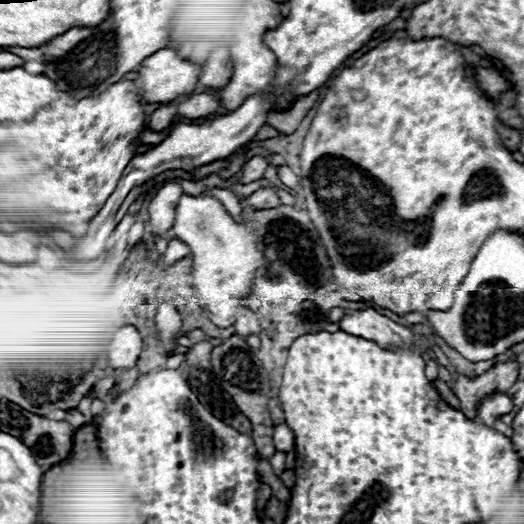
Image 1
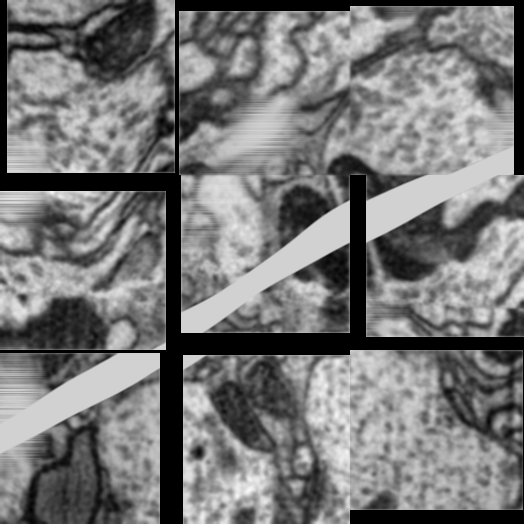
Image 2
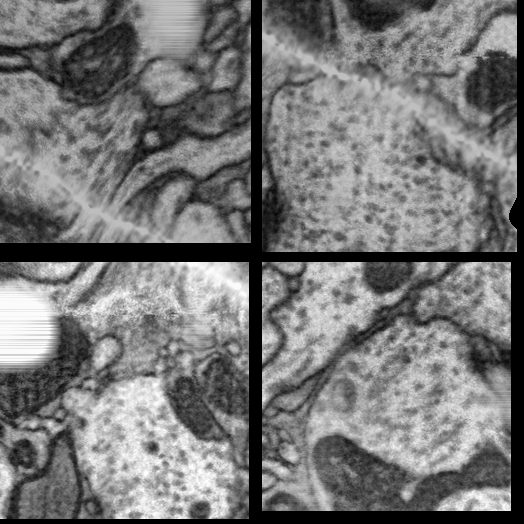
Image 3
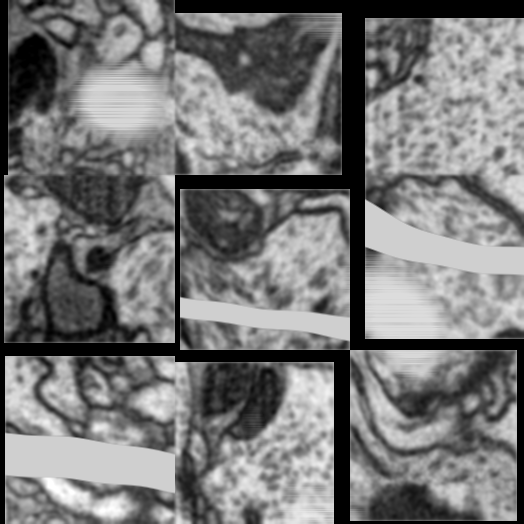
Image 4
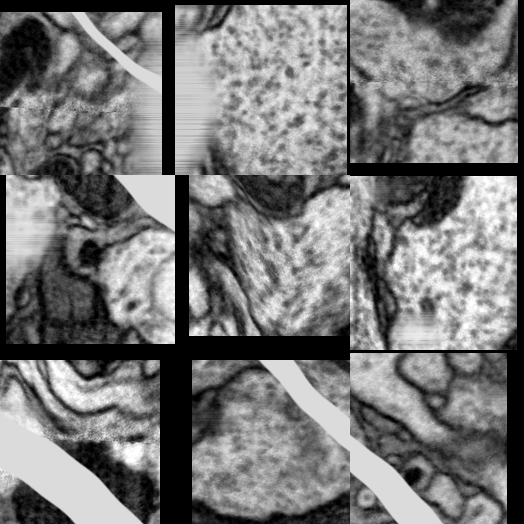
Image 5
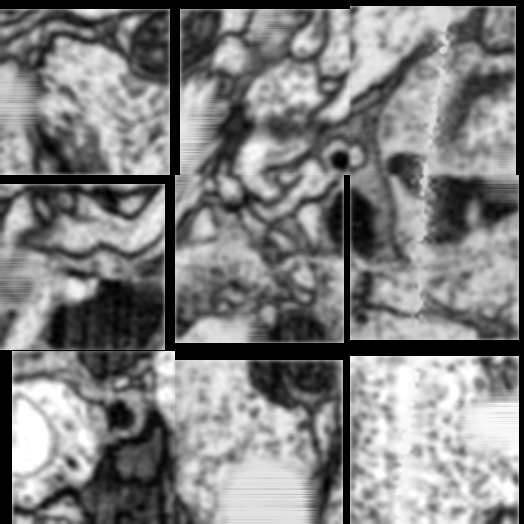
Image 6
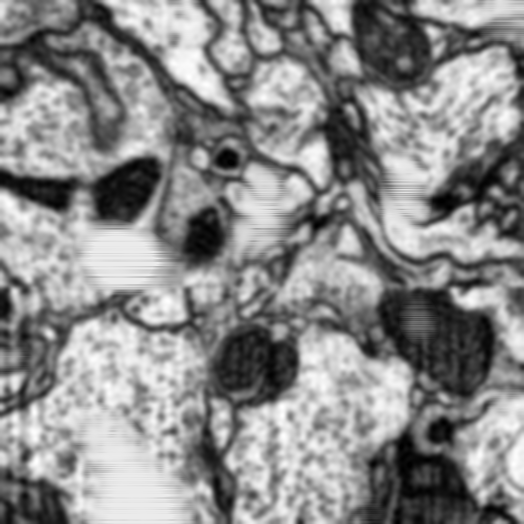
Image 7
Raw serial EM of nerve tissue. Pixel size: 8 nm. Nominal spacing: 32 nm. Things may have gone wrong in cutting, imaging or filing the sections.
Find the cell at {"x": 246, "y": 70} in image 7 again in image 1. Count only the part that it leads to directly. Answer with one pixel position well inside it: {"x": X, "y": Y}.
{"x": 254, "y": 66}

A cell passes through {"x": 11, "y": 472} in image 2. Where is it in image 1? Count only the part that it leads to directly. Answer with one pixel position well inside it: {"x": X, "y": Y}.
{"x": 4, "y": 498}

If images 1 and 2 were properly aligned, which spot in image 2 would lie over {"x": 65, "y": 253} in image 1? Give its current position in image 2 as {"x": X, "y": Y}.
{"x": 67, "y": 242}

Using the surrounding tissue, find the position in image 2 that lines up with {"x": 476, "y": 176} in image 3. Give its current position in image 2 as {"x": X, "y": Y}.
{"x": 505, "y": 437}

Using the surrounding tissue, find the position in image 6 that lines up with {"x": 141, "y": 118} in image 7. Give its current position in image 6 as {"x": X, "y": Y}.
{"x": 417, "y": 119}

